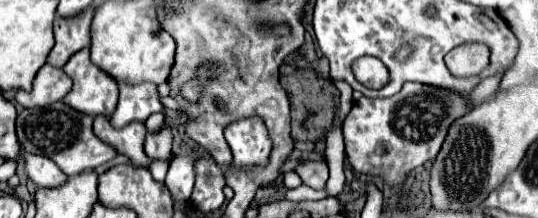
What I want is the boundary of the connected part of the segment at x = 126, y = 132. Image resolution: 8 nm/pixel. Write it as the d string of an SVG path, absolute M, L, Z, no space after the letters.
M96 117L94 119L94 133L98 139L110 143L118 149L118 153L128 155L132 165L148 165L148 157L144 155L144 135L146 127L142 121L132 121L126 127L112 127L108 117Z

